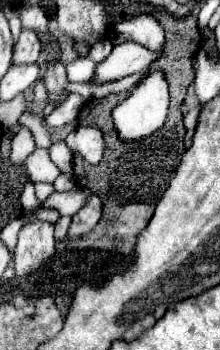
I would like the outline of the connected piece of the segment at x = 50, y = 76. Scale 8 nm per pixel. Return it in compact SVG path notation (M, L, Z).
M60 60L50 62L50 64L48 64L48 70L44 72L44 76L42 76L42 78L44 78L44 82L46 82L48 92L56 96L56 100L52 100L52 102L50 102L50 106L58 108L60 104L64 104L64 100L68 98L68 94L62 94L62 92L64 92L64 88L66 88L66 84L68 84L64 64L62 64Z

